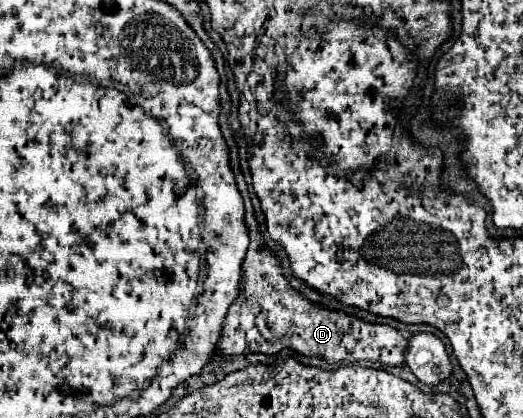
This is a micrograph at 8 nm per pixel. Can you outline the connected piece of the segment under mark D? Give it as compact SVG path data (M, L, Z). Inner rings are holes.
M232 169L234 177L236 177L236 185L238 191L244 199L244 207L246 207L246 227L248 227L248 235L250 235L250 247L246 251L244 257L244 265L242 265L242 279L240 279L240 295L238 299L230 305L228 315L224 319L224 327L222 327L222 341L218 341L218 355L222 357L234 357L234 355L250 355L250 353L264 353L264 355L276 355L278 351L282 351L284 347L294 349L296 353L304 355L304 357L320 357L328 363L340 363L340 361L380 361L382 365L390 365L390 367L402 367L404 361L404 351L406 351L406 343L408 339L400 335L400 331L396 331L394 327L388 325L372 325L372 323L364 323L356 317L350 317L346 313L340 311L322 311L320 307L316 307L314 303L310 303L308 299L304 299L298 291L294 291L288 281L282 275L282 267L280 261L274 257L274 253L270 249L266 249L264 239L260 235L256 217L254 217L254 209L250 203L250 195L246 189L246 181L242 177L240 169ZM266 307L284 307L284 315L290 317L290 331L288 335L280 337L280 323L272 323L270 321L270 329L274 331L274 335L278 339L266 341L262 337L262 333L258 331L254 319L258 317L258 313L262 313Z

